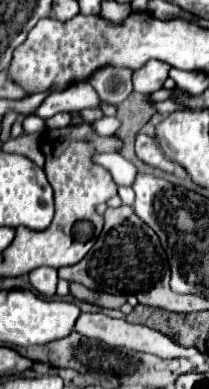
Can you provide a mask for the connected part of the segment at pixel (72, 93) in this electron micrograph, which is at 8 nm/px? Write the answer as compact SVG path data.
M79 81L71 87L67 87L65 91L61 91L61 93L51 93L43 101L43 105L35 111L35 115L49 119L49 117L53 117L55 113L61 113L61 111L79 113L83 109L93 109L93 107L99 107L99 105L101 105L101 99L99 99L97 91L87 81Z

